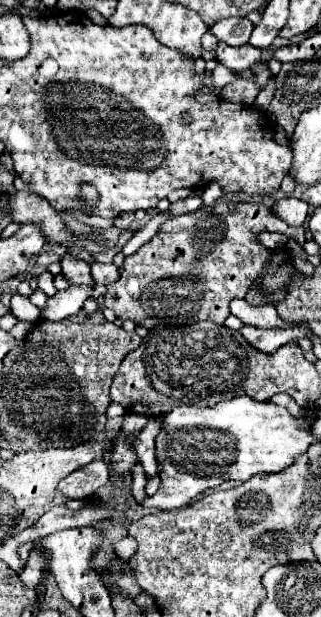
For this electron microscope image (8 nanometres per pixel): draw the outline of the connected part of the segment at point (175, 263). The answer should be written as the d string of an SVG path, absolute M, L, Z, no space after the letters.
M220 201L212 207L202 205L200 209L168 219L158 233L142 245L134 255L128 255L122 265L122 273L116 283L108 285L104 295L104 305L116 313L120 321L134 321L142 327L156 325L192 325L196 321L214 321L222 325L230 315L230 301L244 299L252 283L264 275L270 263L270 249L258 241L258 235L264 231L284 233L288 237L300 239L304 245L304 229L290 227L280 217L272 213L270 207L262 203L232 203Z

